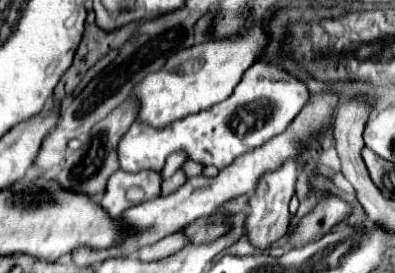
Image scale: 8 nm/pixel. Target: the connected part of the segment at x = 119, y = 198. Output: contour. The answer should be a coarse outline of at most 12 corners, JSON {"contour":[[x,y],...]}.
{"contour":[[155,171],[109,177],[99,205],[113,217],[157,197]]}

